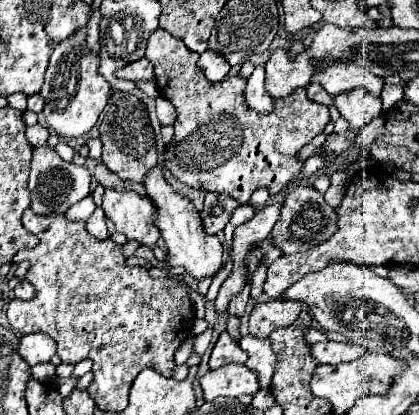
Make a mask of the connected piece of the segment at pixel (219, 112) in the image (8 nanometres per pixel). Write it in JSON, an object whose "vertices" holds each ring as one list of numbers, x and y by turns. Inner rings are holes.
{"vertices":[[158,28,148,38,146,58,154,64,154,79,162,94,176,106,178,120,174,122,176,134,172,142,166,146,166,168,184,184,192,188,212,190,218,194,230,194,234,200,246,204,250,194,256,188,266,188,272,194,278,194,294,176,298,176,302,164,296,160,296,152,306,146,314,136,318,136,324,126,330,122,330,114,326,106,310,102,306,96,306,88,294,90,288,98,274,98,274,108,270,114,260,114,250,110,244,100,244,88,248,78,242,74,230,76,220,84,212,84,206,80,202,70,198,68,198,54,186,50,184,42]]}

